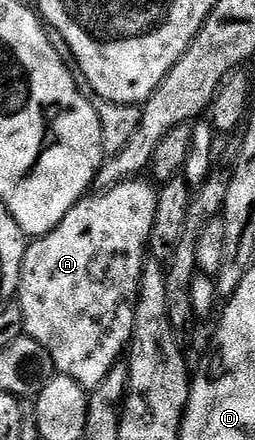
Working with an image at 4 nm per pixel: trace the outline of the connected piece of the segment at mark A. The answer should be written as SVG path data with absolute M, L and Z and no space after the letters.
M126 180L110 190L90 193L74 204L71 212L49 234L32 239L26 245L16 301L21 308L21 325L31 340L43 344L57 374L66 374L86 392L97 390L112 368L122 361L132 340L137 294L147 251L158 191L154 183Z

